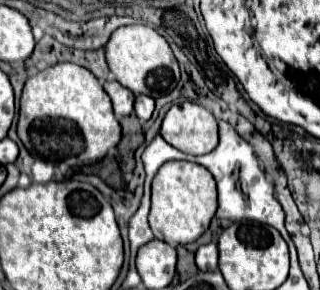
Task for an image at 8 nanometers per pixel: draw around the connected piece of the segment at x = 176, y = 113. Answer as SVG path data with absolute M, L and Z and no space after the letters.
M199 103L173 105L161 125L161 137L187 155L205 155L219 143L217 121Z

